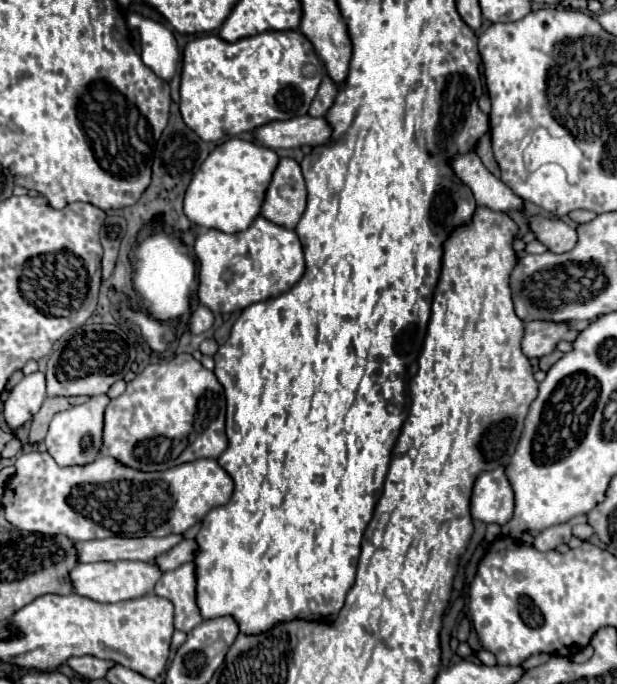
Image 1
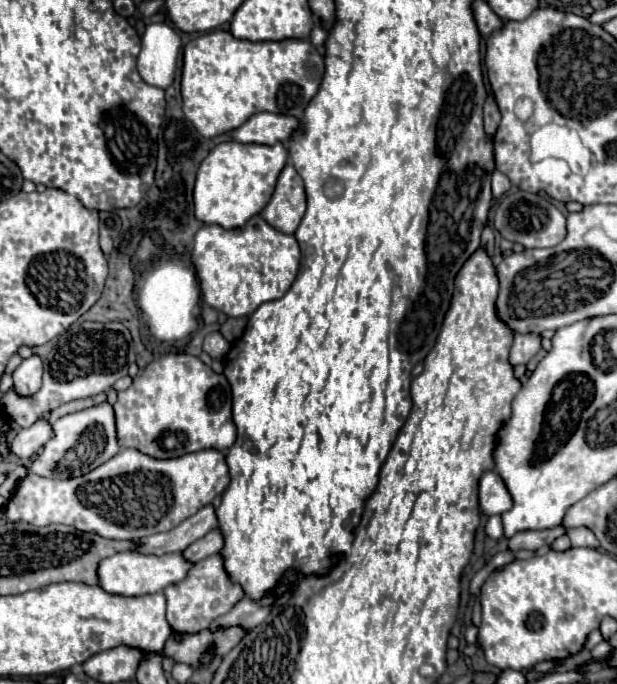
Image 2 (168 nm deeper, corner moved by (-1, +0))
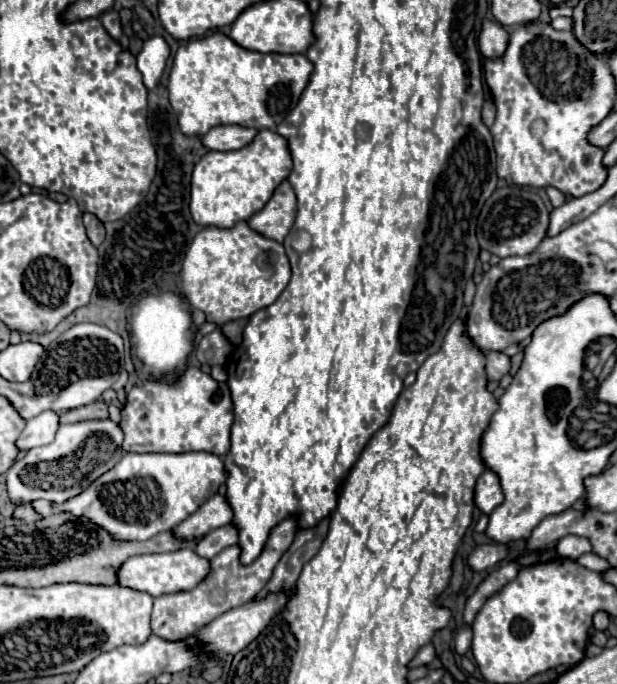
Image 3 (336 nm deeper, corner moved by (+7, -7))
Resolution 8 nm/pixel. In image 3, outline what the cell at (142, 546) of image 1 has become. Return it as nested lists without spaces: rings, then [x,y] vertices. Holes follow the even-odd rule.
[[[216,494],[208,502],[204,502],[188,520],[178,524],[172,534],[180,542],[190,542],[206,536],[208,532],[226,526],[232,520],[232,510],[224,496]]]

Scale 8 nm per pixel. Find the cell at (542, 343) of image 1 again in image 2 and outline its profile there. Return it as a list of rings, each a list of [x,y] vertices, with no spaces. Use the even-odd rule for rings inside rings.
[[[528,333],[528,335],[514,335],[512,347],[510,347],[510,355],[508,361],[512,367],[516,365],[526,365],[540,349],[540,335],[536,333]]]

